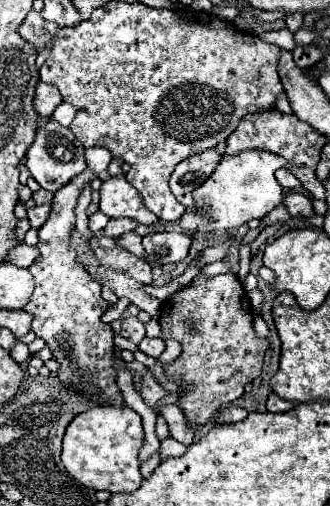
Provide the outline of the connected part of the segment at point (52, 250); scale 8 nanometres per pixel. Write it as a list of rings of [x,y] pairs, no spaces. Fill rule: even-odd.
[[[87,166],[77,174],[69,184],[55,192],[53,208],[39,230],[39,258],[31,264],[29,272],[35,278],[35,290],[25,304],[25,310],[33,314],[31,330],[37,338],[43,338],[51,348],[53,360],[59,364],[59,382],[71,390],[85,396],[89,402],[125,406],[123,394],[117,386],[117,360],[111,352],[113,330],[109,324],[101,322],[101,316],[109,304],[101,298],[101,286],[95,282],[85,268],[77,262],[75,250],[69,246],[71,232],[75,228],[75,206],[81,196],[81,190],[95,178],[93,170]]]

